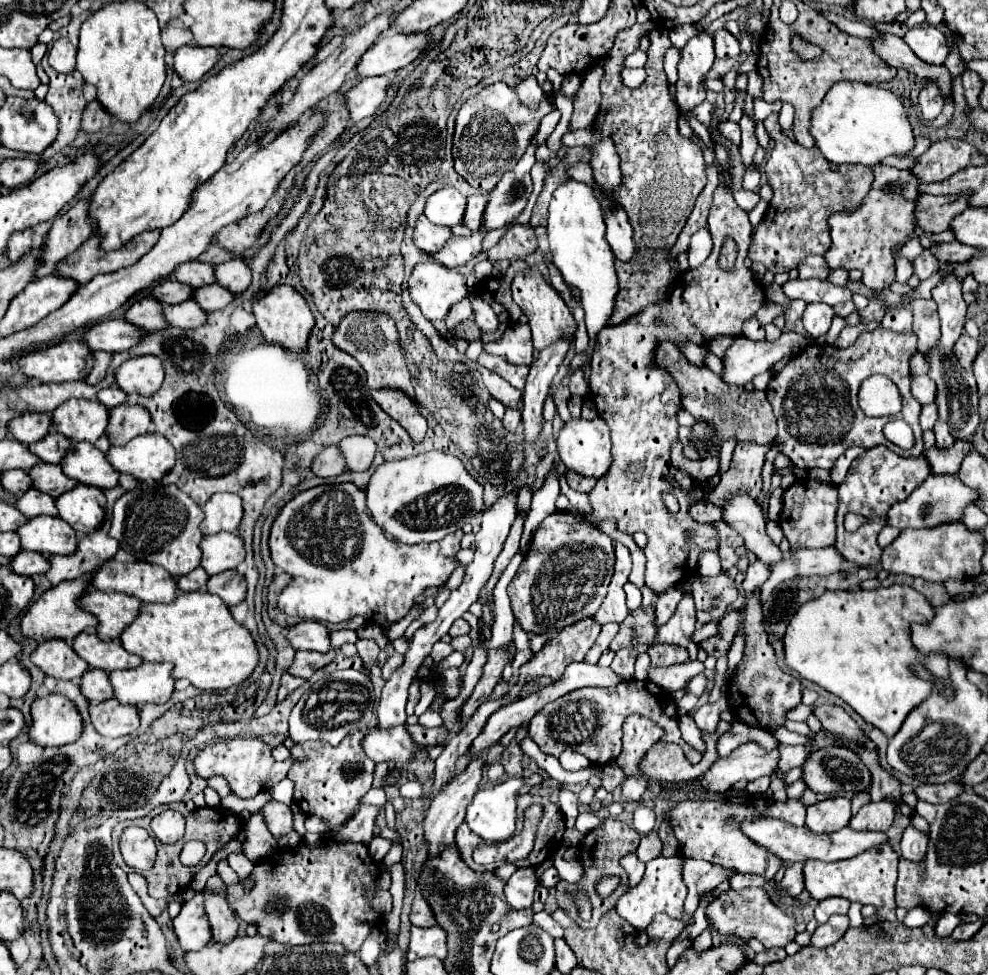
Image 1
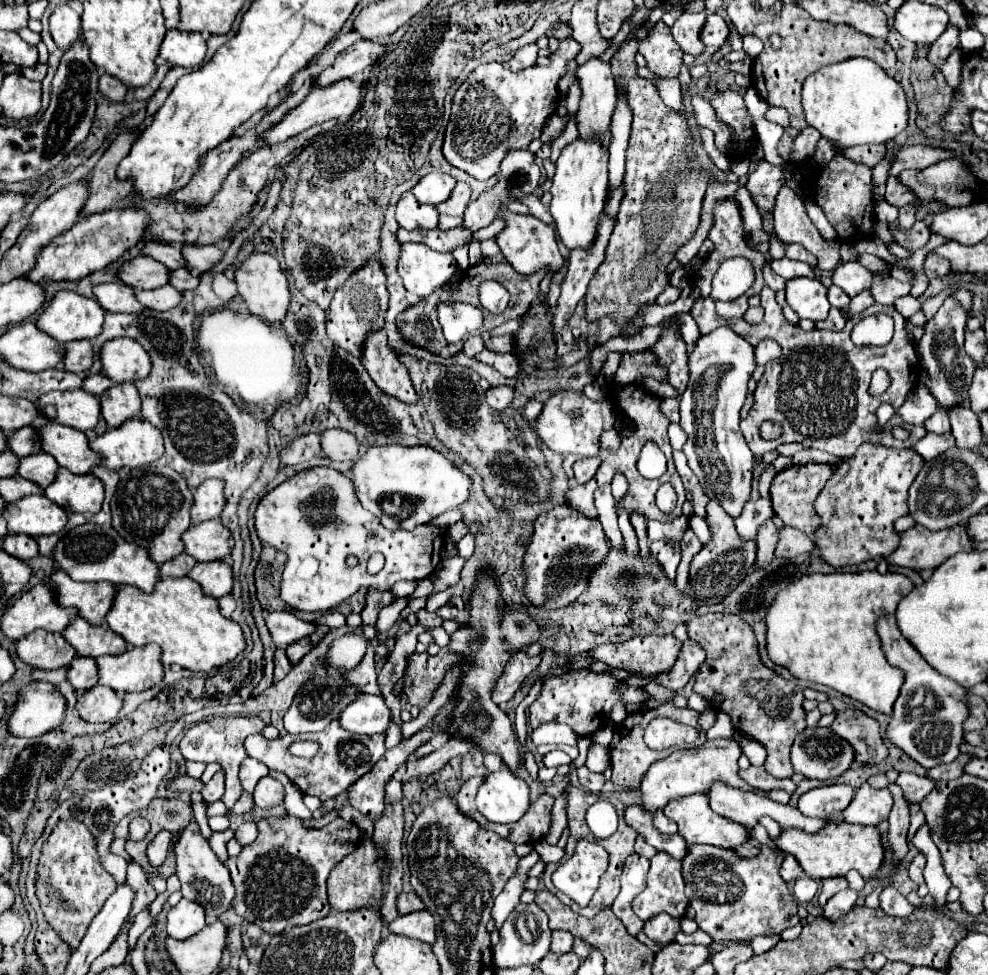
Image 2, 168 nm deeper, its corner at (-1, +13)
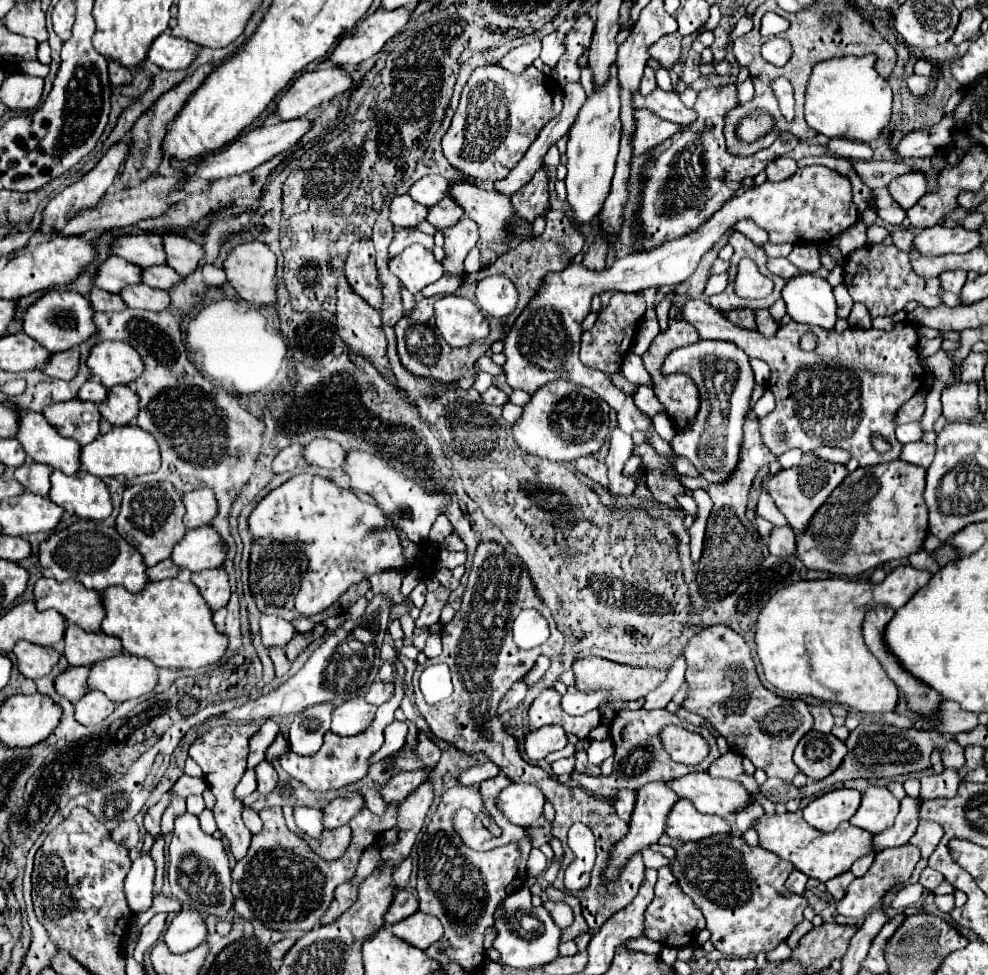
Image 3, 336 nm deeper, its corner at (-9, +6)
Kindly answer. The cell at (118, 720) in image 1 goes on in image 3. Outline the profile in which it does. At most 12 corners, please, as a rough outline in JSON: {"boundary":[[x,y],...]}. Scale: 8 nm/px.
{"boundary":[[88,691],[74,705],[74,719],[98,725],[114,711],[100,691]]}

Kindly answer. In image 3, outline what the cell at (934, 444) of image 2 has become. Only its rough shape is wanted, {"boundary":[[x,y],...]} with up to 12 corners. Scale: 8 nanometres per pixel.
{"boundary":[[906,443],[900,459],[924,469],[934,459],[934,445]]}

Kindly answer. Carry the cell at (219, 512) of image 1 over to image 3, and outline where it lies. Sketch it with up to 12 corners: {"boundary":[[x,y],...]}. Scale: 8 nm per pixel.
{"boundary":[[210,489],[182,493],[188,529],[210,525],[218,513]]}

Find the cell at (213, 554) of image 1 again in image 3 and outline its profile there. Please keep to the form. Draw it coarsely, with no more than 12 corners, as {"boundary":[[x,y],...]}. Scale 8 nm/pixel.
{"boundary":[[214,527],[186,531],[170,559],[178,569],[220,567],[226,551]]}

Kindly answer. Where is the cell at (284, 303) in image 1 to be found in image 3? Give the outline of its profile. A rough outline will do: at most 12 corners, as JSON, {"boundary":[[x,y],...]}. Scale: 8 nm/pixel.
{"boundary":[[266,243],[236,245],[224,261],[244,301],[276,301],[276,255]]}

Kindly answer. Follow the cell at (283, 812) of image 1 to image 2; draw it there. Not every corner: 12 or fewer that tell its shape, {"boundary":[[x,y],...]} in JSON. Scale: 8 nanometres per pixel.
{"boundary":[[270,776],[254,790],[254,802],[272,810],[284,802],[284,786]]}

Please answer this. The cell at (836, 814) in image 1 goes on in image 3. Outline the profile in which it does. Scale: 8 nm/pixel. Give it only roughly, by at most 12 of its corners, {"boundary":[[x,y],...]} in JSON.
{"boundary":[[836,789],[802,813],[812,827],[834,831],[856,813],[862,795]]}

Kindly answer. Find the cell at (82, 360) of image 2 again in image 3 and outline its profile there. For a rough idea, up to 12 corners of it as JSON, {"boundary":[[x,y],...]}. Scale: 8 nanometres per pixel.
{"boundary":[[76,349],[50,355],[42,371],[50,377],[72,379],[78,371]]}

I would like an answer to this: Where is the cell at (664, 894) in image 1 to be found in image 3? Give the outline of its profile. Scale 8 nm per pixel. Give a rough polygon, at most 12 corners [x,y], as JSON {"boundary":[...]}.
{"boundary":[[670,867],[658,869],[644,937],[686,947],[704,915],[682,893]]}

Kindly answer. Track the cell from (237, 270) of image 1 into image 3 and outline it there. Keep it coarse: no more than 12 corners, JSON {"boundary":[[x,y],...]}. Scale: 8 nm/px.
{"boundary":[[164,233],[166,265],[182,277],[204,257],[202,247],[180,233]]}

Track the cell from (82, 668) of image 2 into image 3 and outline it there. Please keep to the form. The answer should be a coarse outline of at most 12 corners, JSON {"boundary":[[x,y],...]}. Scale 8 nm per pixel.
{"boundary":[[70,667],[54,679],[62,697],[76,703],[88,693],[88,667]]}

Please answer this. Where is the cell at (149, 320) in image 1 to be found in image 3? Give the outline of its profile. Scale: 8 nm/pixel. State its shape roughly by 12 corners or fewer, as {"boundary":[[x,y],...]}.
{"boundary":[[92,287],[94,311],[122,311],[126,305],[116,293]]}

